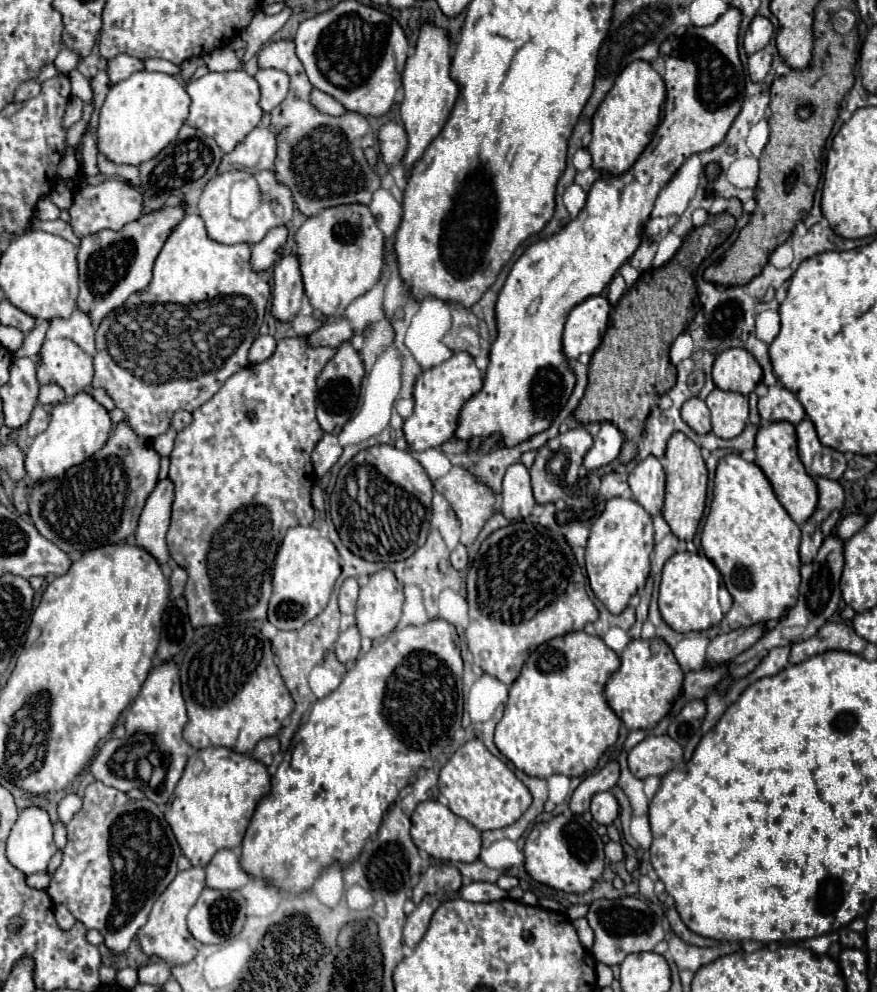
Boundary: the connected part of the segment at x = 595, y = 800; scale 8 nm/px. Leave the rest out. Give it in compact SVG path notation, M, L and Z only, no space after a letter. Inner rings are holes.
M610 791L596 793L596 797L592 797L590 813L592 813L594 821L598 821L602 825L610 825L616 819L616 815L618 815L618 801L616 801L616 797Z

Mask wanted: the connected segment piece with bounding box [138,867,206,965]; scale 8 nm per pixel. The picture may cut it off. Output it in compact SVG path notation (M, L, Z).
M190 867L186 871L178 871L174 881L166 887L166 891L156 899L148 921L144 927L138 929L138 941L146 955L156 955L170 965L184 965L196 957L196 939L186 927L186 915L196 903L200 891L206 887L206 873L204 867Z

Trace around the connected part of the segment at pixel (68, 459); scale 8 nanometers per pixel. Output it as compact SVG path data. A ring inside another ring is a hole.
M78 393L74 399L58 403L50 413L48 429L34 437L34 443L26 453L24 467L30 479L30 487L48 479L62 477L70 467L84 463L88 457L92 457L96 451L104 447L110 431L112 431L110 415L102 405L98 405L92 399L92 395Z

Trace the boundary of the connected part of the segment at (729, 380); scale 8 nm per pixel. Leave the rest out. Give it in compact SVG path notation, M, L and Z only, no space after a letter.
M732 347L716 355L712 379L718 389L736 391L748 397L748 393L760 383L762 369L746 349Z

